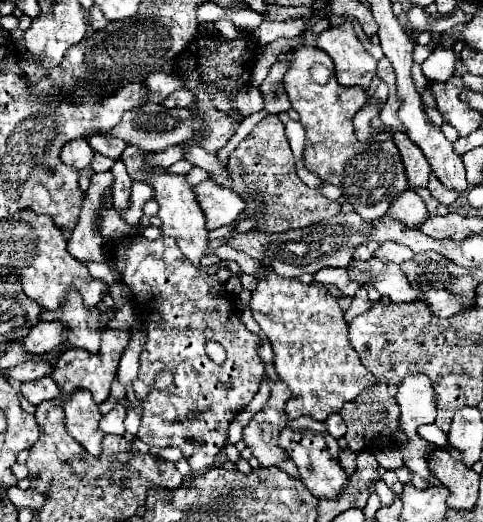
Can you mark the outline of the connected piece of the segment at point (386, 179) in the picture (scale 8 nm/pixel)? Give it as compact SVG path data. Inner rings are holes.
M300 45L290 57L282 55L280 61L290 61L282 83L292 109L300 115L300 123L306 129L304 167L320 175L322 181L340 187L344 199L354 205L354 211L364 221L380 219L388 211L390 199L408 189L408 183L400 155L376 151L370 143L360 143L354 135L352 117L366 105L366 91L362 87L342 87L336 81L332 59L320 47Z

